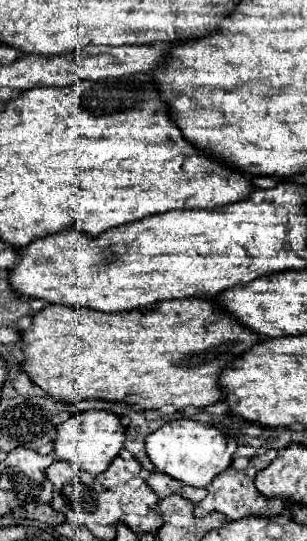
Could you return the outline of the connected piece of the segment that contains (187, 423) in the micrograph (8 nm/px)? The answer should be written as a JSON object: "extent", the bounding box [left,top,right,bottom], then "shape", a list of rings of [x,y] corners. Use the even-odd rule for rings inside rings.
{"extent":[146,418,238,488],"shape":[[[188,418],[170,420],[162,428],[146,436],[146,454],[154,462],[156,470],[196,488],[206,488],[206,484],[210,484],[220,472],[224,472],[232,464],[236,448],[238,442],[234,436],[216,426]]]}

